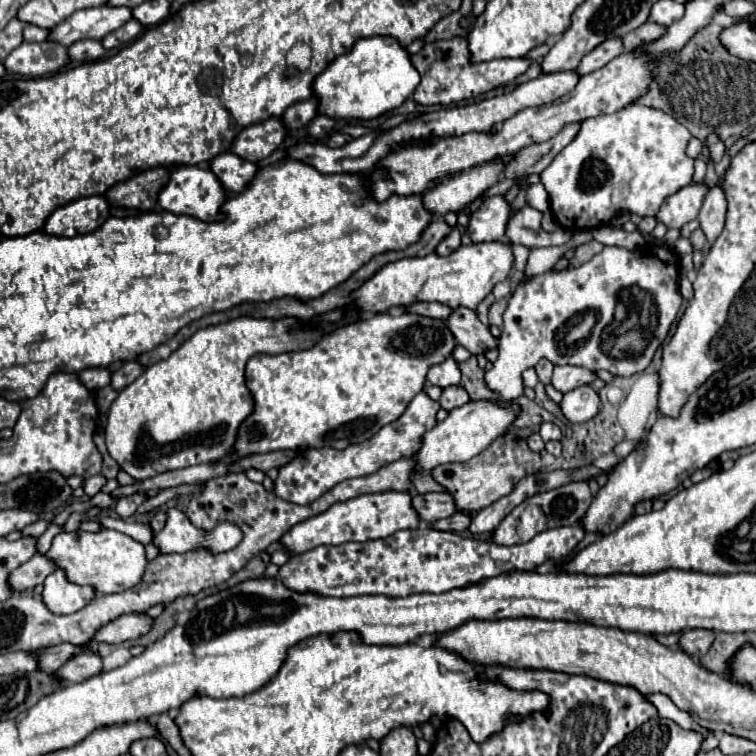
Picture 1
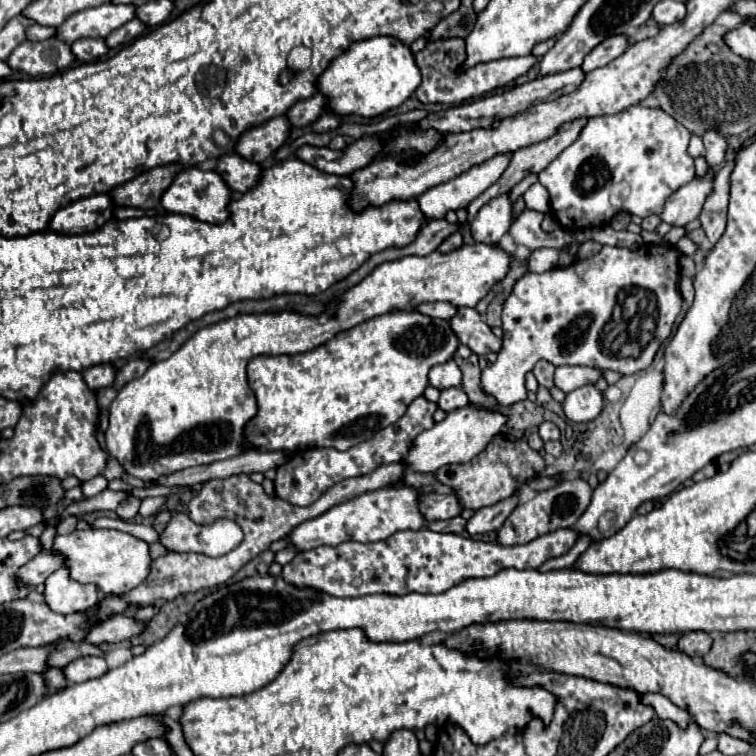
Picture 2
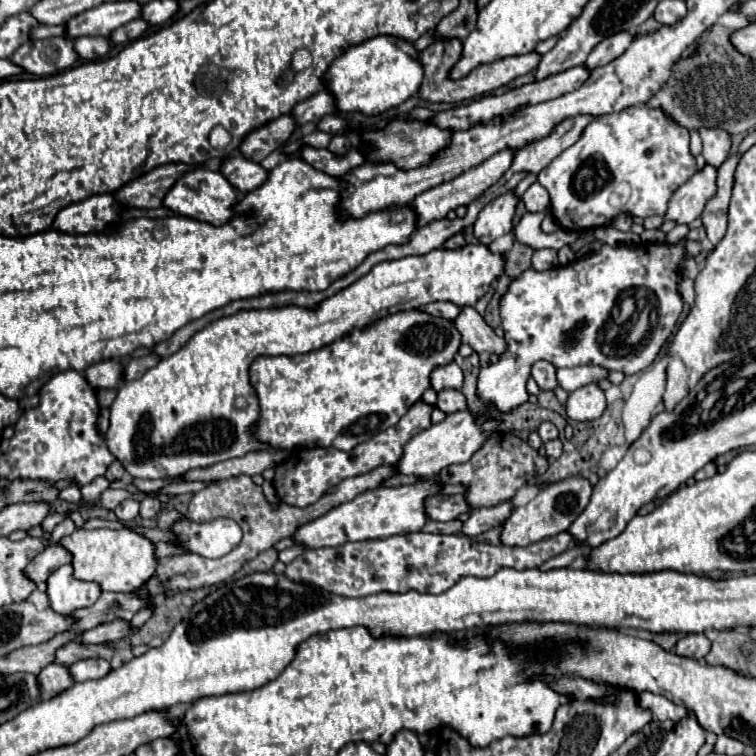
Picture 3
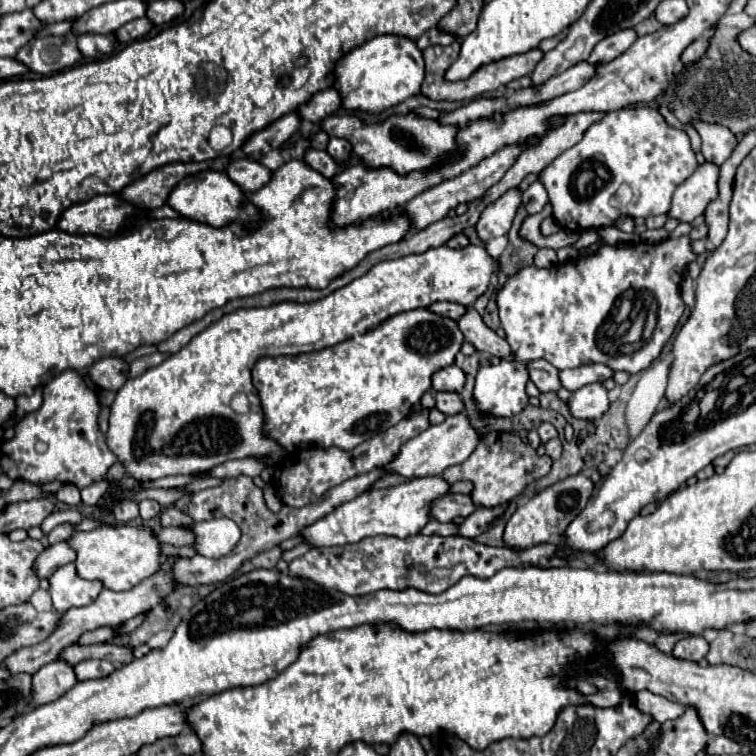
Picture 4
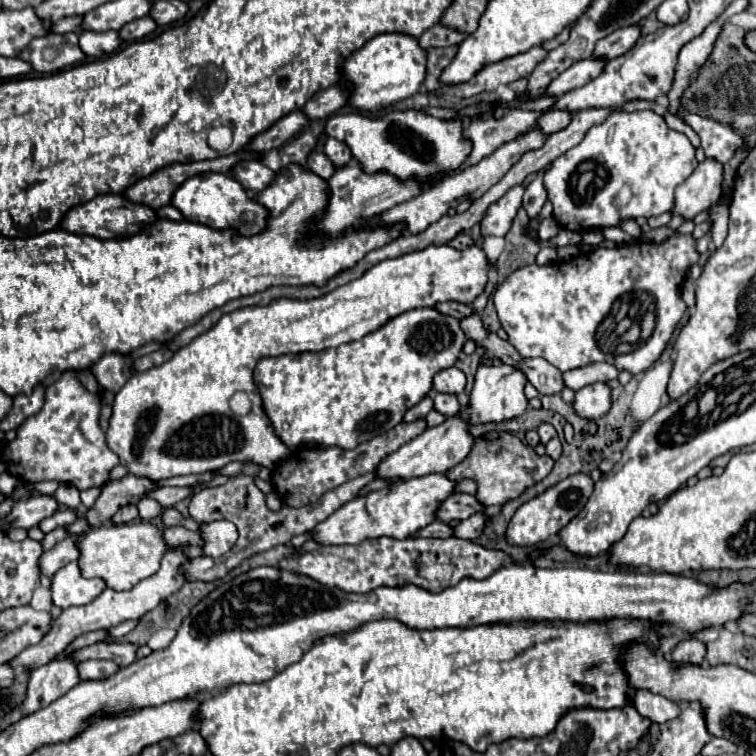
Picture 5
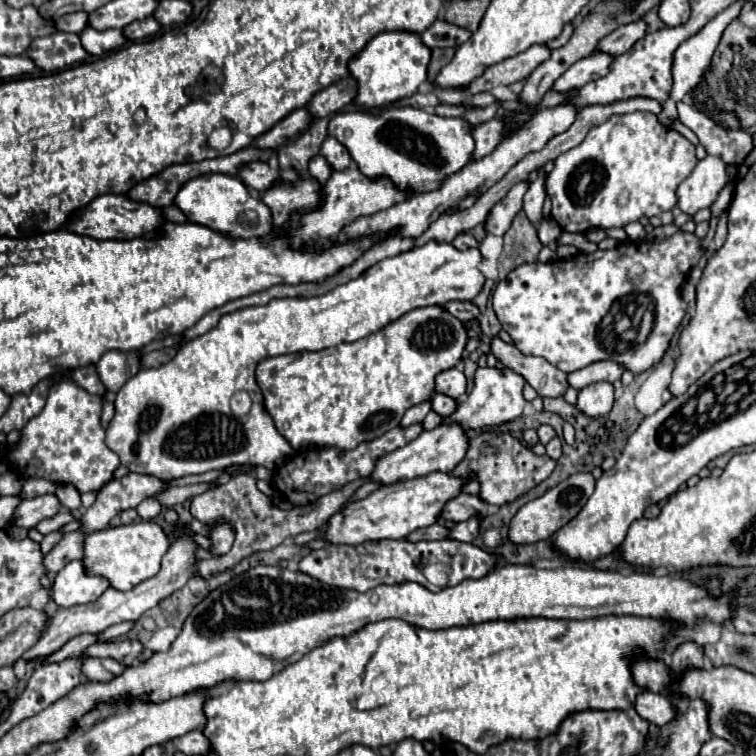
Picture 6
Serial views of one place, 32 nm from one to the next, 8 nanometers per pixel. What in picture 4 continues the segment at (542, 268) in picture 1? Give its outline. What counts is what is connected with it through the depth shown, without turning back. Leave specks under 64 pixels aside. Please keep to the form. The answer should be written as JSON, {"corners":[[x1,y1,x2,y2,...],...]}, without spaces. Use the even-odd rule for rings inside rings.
{"corners":[[540,248,538,254,534,256,534,264,540,266,540,268,544,268,544,266,554,266,556,262,558,262,556,250,552,250,552,248]]}

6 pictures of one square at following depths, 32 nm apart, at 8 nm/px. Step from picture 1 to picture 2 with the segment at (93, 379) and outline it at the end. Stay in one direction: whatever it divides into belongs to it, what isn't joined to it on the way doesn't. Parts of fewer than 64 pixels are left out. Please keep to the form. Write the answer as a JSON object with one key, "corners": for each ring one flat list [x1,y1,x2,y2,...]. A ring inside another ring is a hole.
{"corners":[[96,364,96,366,90,366,82,372,82,378,86,380,86,384,92,388,92,390,98,390,98,388,108,388,108,386,114,386,114,380,116,380,116,366,114,364]]}

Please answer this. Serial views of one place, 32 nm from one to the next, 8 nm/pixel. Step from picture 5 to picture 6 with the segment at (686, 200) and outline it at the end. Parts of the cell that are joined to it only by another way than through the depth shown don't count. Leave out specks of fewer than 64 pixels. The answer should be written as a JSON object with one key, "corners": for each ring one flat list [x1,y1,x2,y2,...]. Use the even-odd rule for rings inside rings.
{"corners":[[718,156,698,160,692,174,678,186,678,206,682,212,696,214,700,208,710,208,718,192,736,178,736,166,726,164]]}

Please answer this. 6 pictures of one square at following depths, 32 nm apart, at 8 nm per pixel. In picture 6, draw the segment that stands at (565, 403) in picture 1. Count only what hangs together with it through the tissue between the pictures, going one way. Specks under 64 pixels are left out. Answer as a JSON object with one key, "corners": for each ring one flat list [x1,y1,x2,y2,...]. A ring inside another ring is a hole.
{"corners":[[596,382,580,390,578,408,584,410,584,414,592,418,606,416,612,410,612,406,614,406,614,386,610,382]]}

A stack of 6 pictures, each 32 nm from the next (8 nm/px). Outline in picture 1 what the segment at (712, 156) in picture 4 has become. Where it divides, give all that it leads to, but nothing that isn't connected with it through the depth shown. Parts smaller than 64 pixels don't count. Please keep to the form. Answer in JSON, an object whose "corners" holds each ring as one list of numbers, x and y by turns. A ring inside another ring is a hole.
{"corners":[[712,134,712,136,706,138,706,148,708,148,708,160,714,162,714,164,720,162,722,156,724,156,724,152,726,152,724,142,716,134]]}

